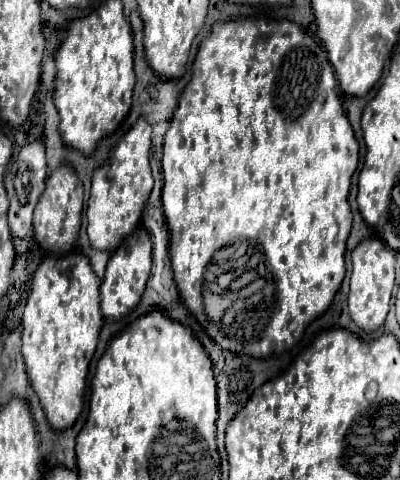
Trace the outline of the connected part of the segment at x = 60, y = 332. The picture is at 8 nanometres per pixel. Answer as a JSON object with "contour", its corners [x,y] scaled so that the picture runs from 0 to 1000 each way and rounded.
{"contour":[[[173,525],[148,538],[118,538],[83,575],[83,596],[58,646],[58,750],[68,763],[73,796],[103,838],[118,879],[138,896],[178,892],[208,854],[213,796],[223,775],[223,754],[238,738],[248,688],[258,679],[258,658],[248,646],[248,596],[253,583],[238,575],[218,533],[198,525]]]}

